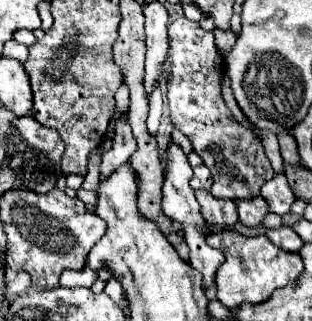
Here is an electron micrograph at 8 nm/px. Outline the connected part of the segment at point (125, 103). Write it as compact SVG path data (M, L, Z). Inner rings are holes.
M121 83L121 87L117 89L115 101L117 101L117 115L113 117L113 123L117 123L127 113L127 107L129 107L129 89L125 83Z

